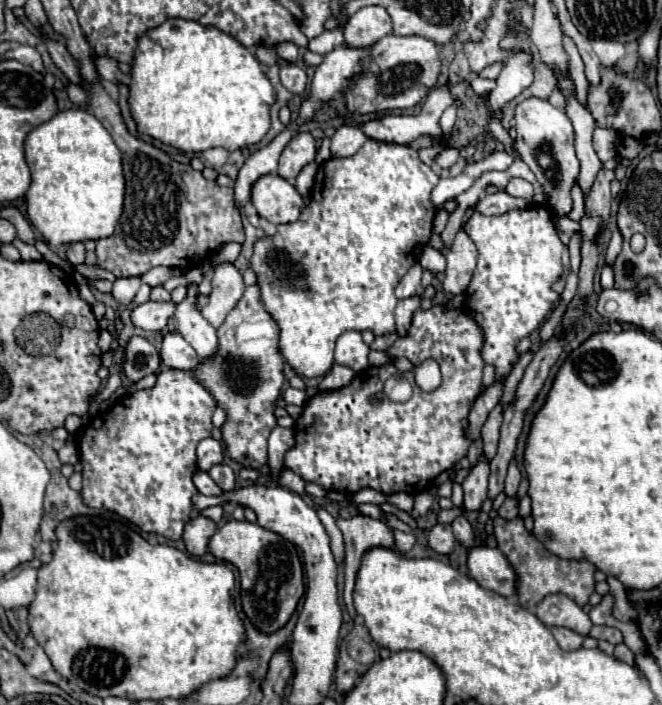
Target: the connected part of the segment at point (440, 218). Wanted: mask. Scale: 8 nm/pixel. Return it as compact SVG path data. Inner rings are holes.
M443 209L437 210L433 221L432 233L440 235L445 229L449 217L450 214L447 211L444 211Z

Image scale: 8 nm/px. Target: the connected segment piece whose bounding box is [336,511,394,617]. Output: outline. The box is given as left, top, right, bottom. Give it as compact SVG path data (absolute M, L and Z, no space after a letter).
M356 511L350 519L336 519L336 525L344 533L344 545L346 545L346 587L344 587L344 601L348 607L348 613L354 617L354 605L352 605L352 591L354 591L354 579L358 571L358 563L362 557L362 551L366 547L394 547L394 537L390 527L384 521L372 519L368 515L362 515Z

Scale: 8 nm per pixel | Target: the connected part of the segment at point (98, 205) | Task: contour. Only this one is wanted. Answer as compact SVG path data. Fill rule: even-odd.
M68 109L56 113L50 121L34 127L28 133L24 141L24 153L32 173L32 183L26 193L26 215L50 245L58 247L64 243L88 239L98 241L114 233L124 203L122 159L110 133L94 115L84 109Z

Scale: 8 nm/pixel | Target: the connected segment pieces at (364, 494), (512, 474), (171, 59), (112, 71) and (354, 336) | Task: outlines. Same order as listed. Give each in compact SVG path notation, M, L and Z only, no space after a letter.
M372 488L362 489L354 494L354 501L358 504L372 503L375 505L381 505L387 502L386 495L375 491Z
M510 463L510 467L508 467L508 477L506 477L506 489L504 489L504 493L506 493L508 497L516 497L518 485L520 485L520 471L518 471L516 463Z
M168 19L160 27L146 31L138 37L130 77L128 103L138 131L180 151L202 153L210 147L236 151L256 145L270 129L270 105L276 97L258 59L234 37L214 27L186 19Z
M94 57L94 61L96 61L96 67L98 67L100 79L118 83L118 79L116 79L118 67L116 67L116 61L114 61L114 59L110 59L110 57Z
M348 331L348 333L342 333L336 341L334 363L350 367L352 371L360 373L362 369L368 367L368 353L370 353L370 347L362 341L362 335L358 331Z

